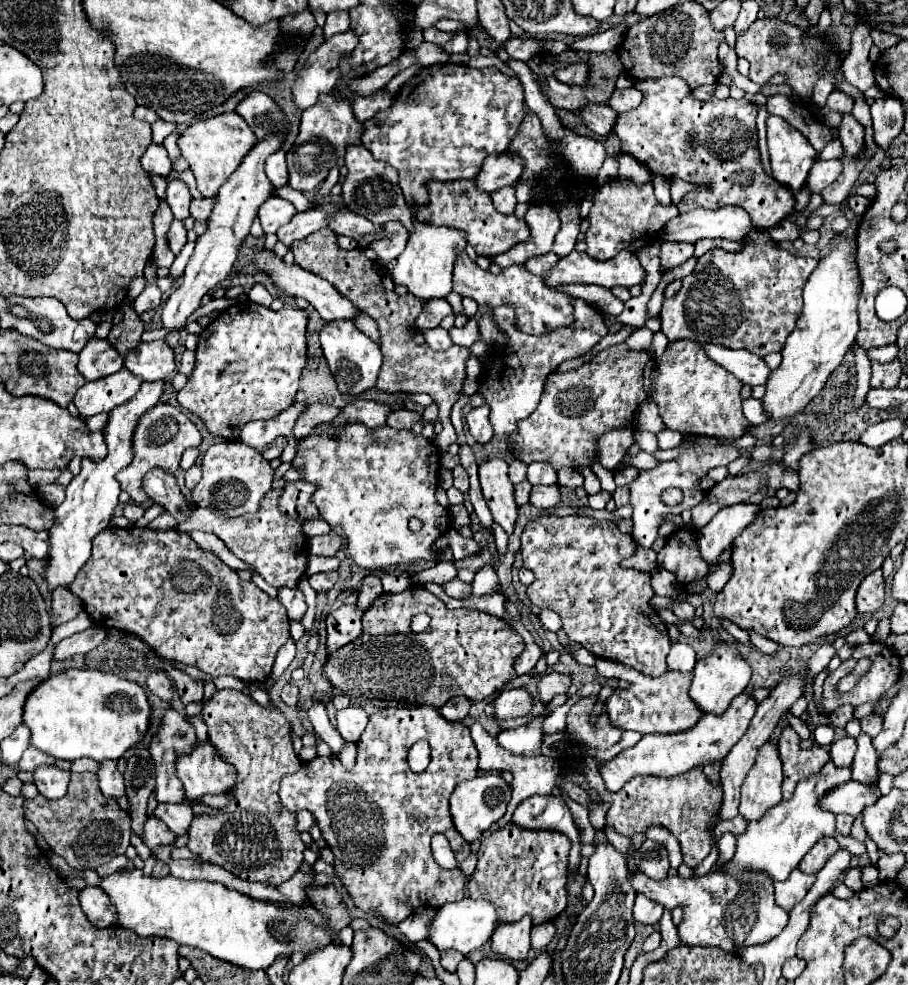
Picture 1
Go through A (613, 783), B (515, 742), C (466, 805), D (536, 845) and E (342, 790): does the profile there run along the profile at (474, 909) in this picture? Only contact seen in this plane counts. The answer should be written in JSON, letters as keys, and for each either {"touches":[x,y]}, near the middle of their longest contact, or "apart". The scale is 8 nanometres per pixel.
{"A":"apart","B":"apart","C":"apart","D":{"touches":[490,902]},"E":{"touches":[449,902]}}

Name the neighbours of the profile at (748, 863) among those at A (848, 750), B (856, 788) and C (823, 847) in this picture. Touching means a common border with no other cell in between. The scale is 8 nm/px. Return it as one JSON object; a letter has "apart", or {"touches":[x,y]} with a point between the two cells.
{"A":{"touches":[837,766]},"B":{"touches":[826,793]},"C":{"touches":[816,843]}}

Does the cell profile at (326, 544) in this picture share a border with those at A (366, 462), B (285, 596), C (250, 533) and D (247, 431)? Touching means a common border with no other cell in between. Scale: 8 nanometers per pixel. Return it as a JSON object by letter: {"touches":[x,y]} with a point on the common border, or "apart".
{"A":{"touches":[338,531]},"B":"apart","C":{"touches":[307,547]},"D":"apart"}

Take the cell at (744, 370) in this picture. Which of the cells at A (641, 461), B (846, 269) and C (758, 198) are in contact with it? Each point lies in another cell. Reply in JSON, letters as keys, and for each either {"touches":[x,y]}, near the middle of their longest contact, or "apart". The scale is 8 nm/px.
{"A":"apart","B":{"touches":[768,377]},"C":"apart"}

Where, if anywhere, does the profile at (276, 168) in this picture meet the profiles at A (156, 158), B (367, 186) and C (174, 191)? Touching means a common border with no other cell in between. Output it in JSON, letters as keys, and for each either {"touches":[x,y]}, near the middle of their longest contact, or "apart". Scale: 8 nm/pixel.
{"A":"apart","B":"apart","C":"apart"}

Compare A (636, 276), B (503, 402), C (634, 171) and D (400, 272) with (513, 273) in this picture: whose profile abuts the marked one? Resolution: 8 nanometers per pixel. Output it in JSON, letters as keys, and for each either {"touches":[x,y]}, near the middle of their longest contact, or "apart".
{"A":{"touches":[547,286]},"B":{"touches":[535,334]},"C":"apart","D":{"touches":[452,268]}}

